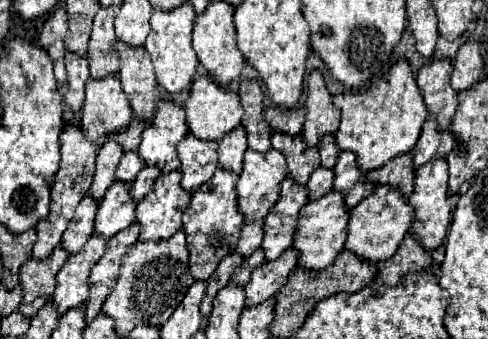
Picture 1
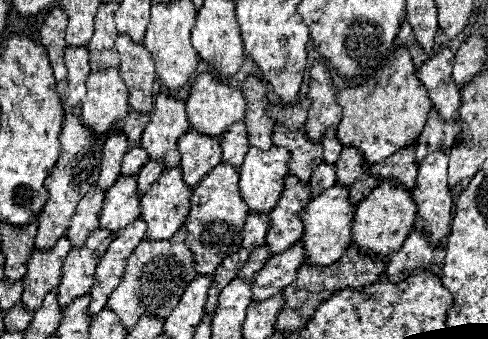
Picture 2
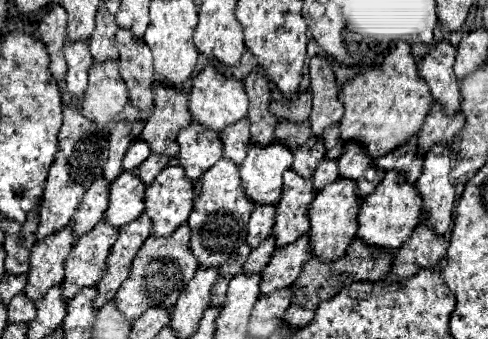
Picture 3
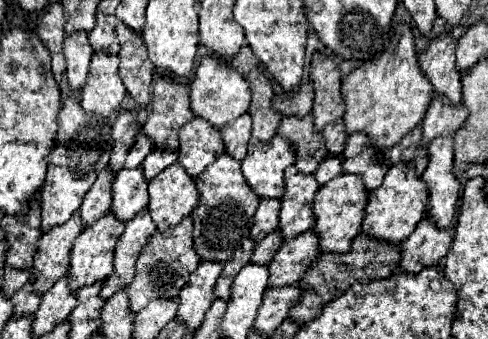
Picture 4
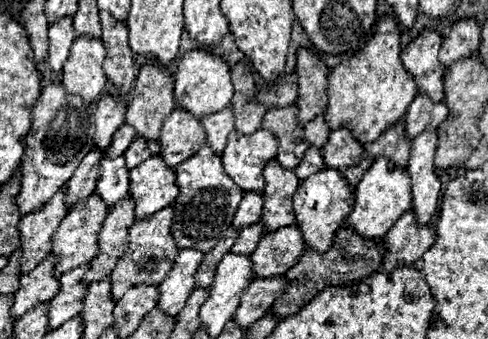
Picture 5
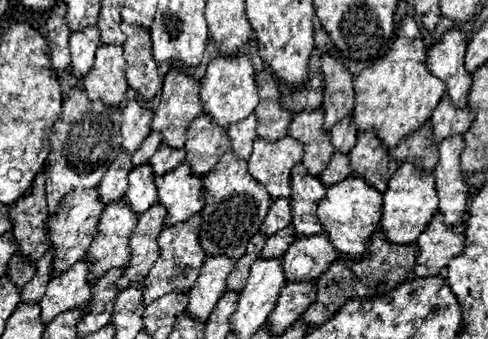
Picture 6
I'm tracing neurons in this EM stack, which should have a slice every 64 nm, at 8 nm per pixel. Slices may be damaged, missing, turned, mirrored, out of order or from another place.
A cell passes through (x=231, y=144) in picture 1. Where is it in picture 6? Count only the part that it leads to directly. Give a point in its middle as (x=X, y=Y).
(x=243, y=135)

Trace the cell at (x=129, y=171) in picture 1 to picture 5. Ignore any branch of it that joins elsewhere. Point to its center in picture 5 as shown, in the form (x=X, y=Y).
(x=126, y=134)

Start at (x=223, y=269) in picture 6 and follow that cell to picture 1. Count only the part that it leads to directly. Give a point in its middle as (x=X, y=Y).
(x=187, y=320)

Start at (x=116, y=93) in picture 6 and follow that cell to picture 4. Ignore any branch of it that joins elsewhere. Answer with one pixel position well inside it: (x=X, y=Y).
(x=104, y=92)

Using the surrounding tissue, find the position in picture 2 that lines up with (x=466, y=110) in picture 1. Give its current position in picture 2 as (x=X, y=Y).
(x=466, y=110)

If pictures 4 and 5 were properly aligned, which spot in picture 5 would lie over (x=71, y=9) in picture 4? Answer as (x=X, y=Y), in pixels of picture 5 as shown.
(x=56, y=0)

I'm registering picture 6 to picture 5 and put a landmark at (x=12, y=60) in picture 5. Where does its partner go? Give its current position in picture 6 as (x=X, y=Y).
(x=36, y=73)

